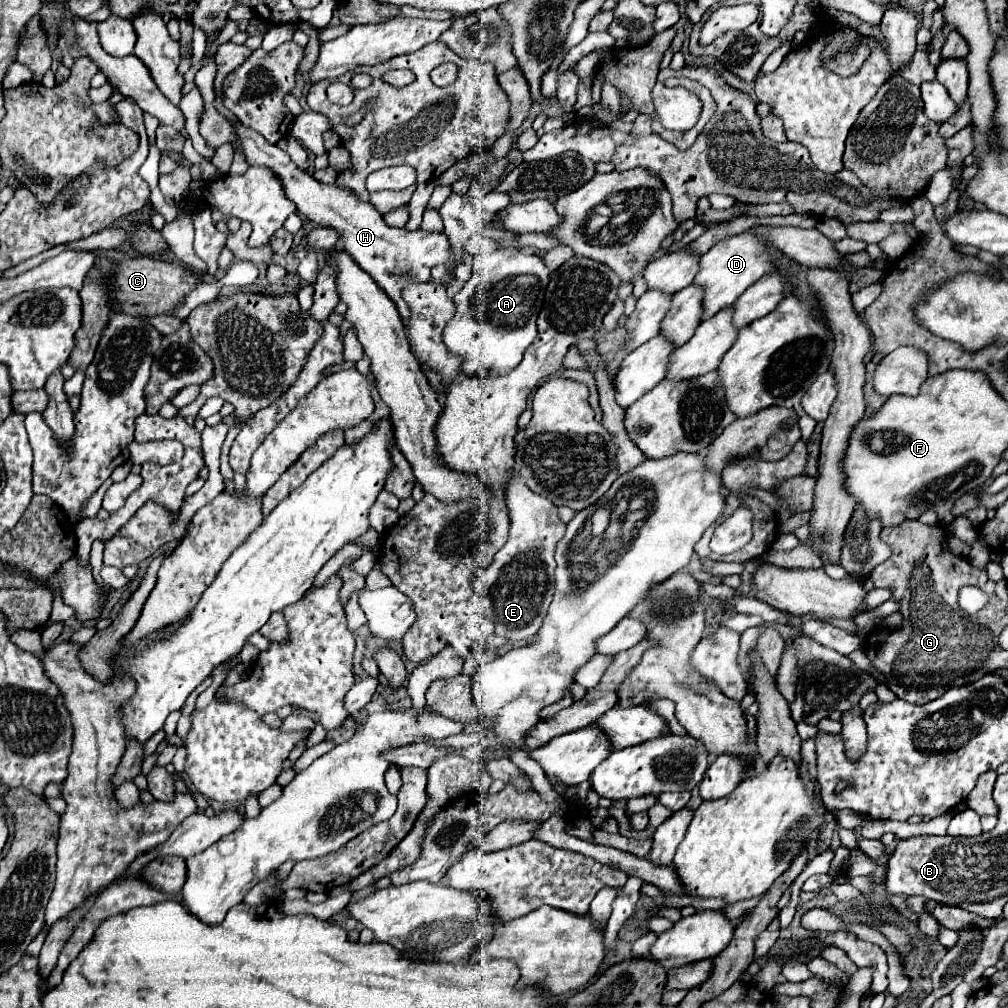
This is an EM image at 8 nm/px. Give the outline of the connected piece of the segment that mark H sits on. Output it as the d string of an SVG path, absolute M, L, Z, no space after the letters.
M235 127L237 129L237 137L239 137L239 145L245 151L245 159L249 165L265 165L269 167L275 175L281 177L283 187L287 197L297 205L299 215L303 215L305 219L317 223L317 225L325 225L325 227L335 227L341 237L343 237L343 249L347 253L351 253L351 257L357 261L357 265L367 271L379 287L383 287L383 291L395 301L399 315L403 319L407 319L409 315L409 307L407 303L403 303L403 299L399 297L399 291L405 287L405 283L409 281L429 281L429 271L435 265L451 265L451 261L455 261L455 257L451 257L451 243L447 241L445 233L429 233L423 229L417 231L407 231L405 227L389 227L383 219L381 213L373 207L367 205L365 201L359 201L359 197L355 197L355 193L351 193L351 189L343 189L339 185L325 185L319 183L317 179L313 179L309 173L301 171L291 159L289 155L279 149L277 145L267 143L259 133L255 133L249 127Z

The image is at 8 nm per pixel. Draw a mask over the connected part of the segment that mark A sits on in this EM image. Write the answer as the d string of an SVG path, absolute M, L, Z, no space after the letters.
M493 249L473 255L471 277L463 289L453 297L457 309L453 319L447 323L443 331L443 343L447 349L455 355L463 357L461 371L465 375L487 375L487 373L507 373L519 365L523 359L525 349L535 341L537 337L537 315L543 307L545 289L549 283L551 269L529 251L519 249Z

